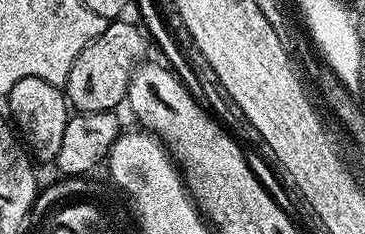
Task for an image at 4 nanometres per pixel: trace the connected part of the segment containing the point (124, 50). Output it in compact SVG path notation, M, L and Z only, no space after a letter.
M127 19L112 20L105 31L101 31L101 35L97 35L97 39L93 39L93 43L89 43L77 59L73 59L65 94L75 113L110 113L126 102L131 75L146 58L143 56L147 53L147 45L149 49L146 32L138 24L135 25L130 25Z

